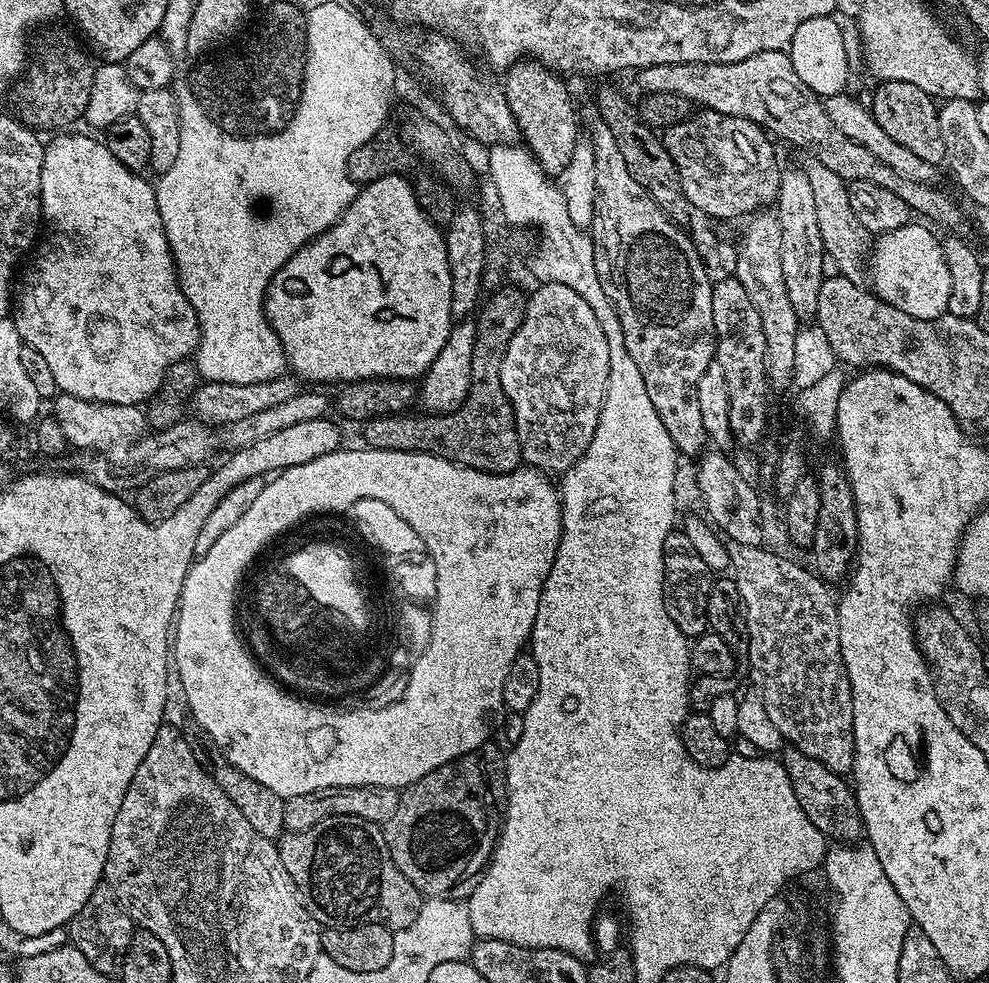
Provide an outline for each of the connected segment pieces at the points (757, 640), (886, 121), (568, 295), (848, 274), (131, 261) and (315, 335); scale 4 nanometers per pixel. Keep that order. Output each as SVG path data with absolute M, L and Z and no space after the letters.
M728 544L728 553L732 559L730 565L731 575L736 581L737 590L740 592L742 601L742 616L748 619L748 668L752 671L752 684L757 688L758 699L762 706L766 706L766 714L770 714L770 722L778 726L781 737L789 745L795 746L799 752L806 754L810 758L818 758L822 766L841 774L848 774L852 771L852 759L854 758L854 714L852 713L852 687L848 671L842 658L842 646L840 645L840 627L838 626L837 601L834 596L828 593L829 585L821 580L815 571L803 568L800 564L795 564L792 560L787 560L784 556L779 556L776 552L771 552L771 547L755 548L745 544Z
M881 80L876 84L876 93L870 99L872 116L898 142L898 146L906 146L922 162L930 162L937 166L946 161L946 142L942 142L942 126L938 126L940 109L937 101L921 87L913 82Z
M540 284L533 296L527 297L524 306L524 321L522 326L510 338L510 346L506 350L506 358L502 358L502 390L506 390L506 398L512 403L512 413L516 415L516 433L520 443L521 461L529 468L536 468L545 474L563 474L569 472L586 454L590 446L590 438L594 438L594 430L598 426L600 411L604 405L604 395L608 392L610 378L610 346L606 346L606 334L602 334L602 326L598 326L598 318L594 310L590 310L590 302L582 298L582 294L570 290L565 284Z
M812 160L806 171L810 190L814 190L814 207L818 213L818 231L822 234L824 250L829 261L836 263L835 271L855 284L864 284L870 276L870 253L873 241L870 233L858 222L854 206L850 206L850 194L846 181L838 178L834 170L826 170L822 162Z
M76 130L61 131L53 135L56 137L52 141L44 144L40 209L43 223L46 225L46 235L39 241L34 255L27 261L29 264L24 277L21 280L19 277L18 287L14 292L14 323L25 345L42 354L46 366L50 366L50 371L54 374L57 389L63 395L93 400L99 404L140 406L155 396L166 378L166 372L170 370L170 366L174 366L174 362L187 360L195 353L197 346L200 345L200 323L194 306L186 302L186 294L182 294L180 289L176 263L172 257L170 242L166 242L166 230L162 226L162 214L158 214L155 187L151 183L147 184L141 173L132 172L126 166L122 166L122 162L118 162L118 158L110 154L103 139L95 140L92 136L83 136L80 132L72 131Z
M403 175L378 178L363 185L357 191L354 202L342 214L334 226L330 226L321 236L315 236L308 244L291 256L274 274L268 292L264 296L264 313L278 338L288 359L288 367L301 381L309 380L312 386L328 386L335 380L341 385L355 384L358 380L410 380L423 377L428 367L438 358L438 350L446 346L446 338L452 333L452 295L450 294L450 262L446 254L446 242L441 229L421 210L416 201L416 190L411 183L404 181Z

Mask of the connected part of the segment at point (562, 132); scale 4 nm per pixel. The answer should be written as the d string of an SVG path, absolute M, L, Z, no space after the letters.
M516 64L509 69L510 76L508 81L503 81L502 87L520 127L523 143L549 177L556 178L567 168L570 154L574 154L574 146L582 132L581 125L580 128L576 125L576 108L572 105L567 86L557 73L543 65L522 65Z

